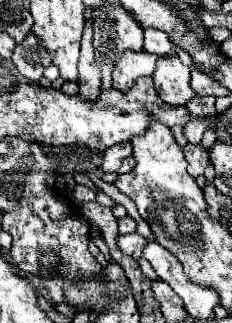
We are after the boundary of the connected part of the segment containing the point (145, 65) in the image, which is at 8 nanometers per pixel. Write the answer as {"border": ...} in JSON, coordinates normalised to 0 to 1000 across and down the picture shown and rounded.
{"border":[[[547,152],[487,214],[487,269],[513,282],[556,282],[565,263],[599,238],[659,232],[677,183],[685,183],[685,170],[634,164],[625,152],[616,158],[556,158]]]}

